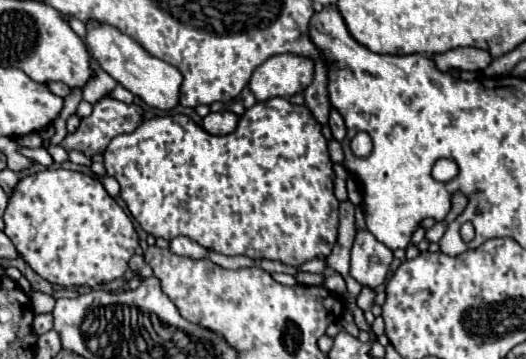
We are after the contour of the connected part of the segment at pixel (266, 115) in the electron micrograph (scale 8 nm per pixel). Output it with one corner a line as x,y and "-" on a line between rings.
283,97
259,101
251,109
247,109
245,115
241,115
237,129
229,135
223,135
223,137
207,133
205,129
201,129
195,121
191,121
185,115
163,115
163,117
147,119
133,133
117,135
109,143
109,147
103,155
105,167
107,167
107,173
113,179
117,179
117,183
121,185
119,195
127,203
131,215
137,219
137,223
141,225
143,231
147,231
155,237
163,237
167,241
171,241
179,235
187,235
193,241
201,243
203,247
213,249
223,255
245,255
255,261
257,259
275,259
275,261
281,261
291,267
301,267
309,259
315,259
315,257
323,259
331,253
333,245
337,243
337,227
339,227
339,201
333,195
333,177
335,177
333,175
333,161
329,157
329,149
327,149
327,141
321,133
321,125
309,113
311,111
305,105
293,105

